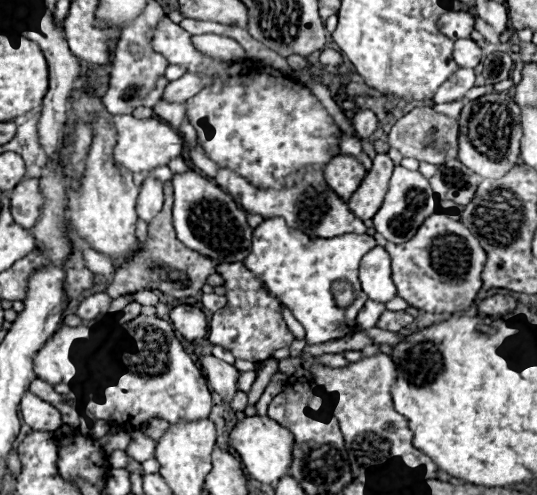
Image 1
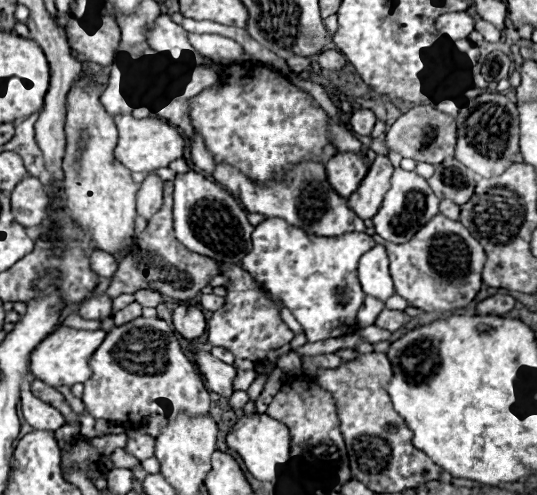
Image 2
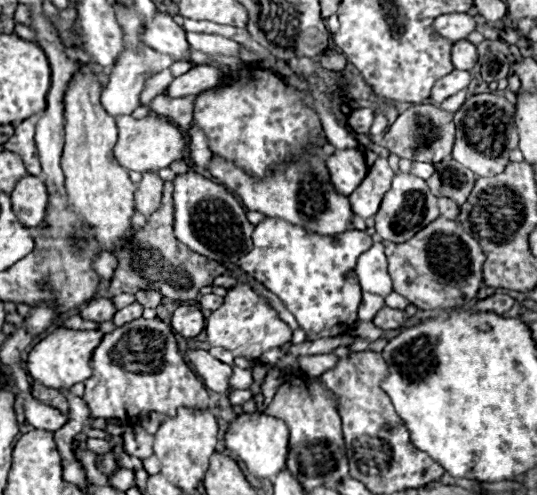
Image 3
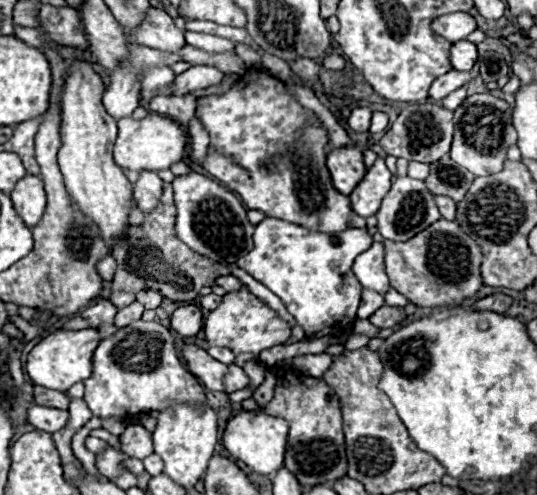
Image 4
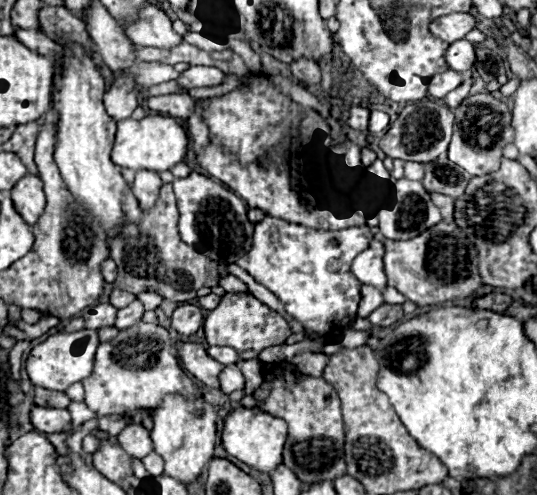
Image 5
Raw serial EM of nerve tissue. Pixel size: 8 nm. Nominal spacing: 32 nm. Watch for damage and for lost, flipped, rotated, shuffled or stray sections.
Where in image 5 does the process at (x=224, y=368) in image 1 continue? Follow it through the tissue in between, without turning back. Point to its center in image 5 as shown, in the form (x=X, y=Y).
(x=193, y=355)

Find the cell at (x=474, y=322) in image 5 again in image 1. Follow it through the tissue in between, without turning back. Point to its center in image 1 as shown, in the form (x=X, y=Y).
(x=483, y=399)

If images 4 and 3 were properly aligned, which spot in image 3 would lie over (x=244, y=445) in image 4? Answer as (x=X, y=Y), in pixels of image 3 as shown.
(x=244, y=445)

